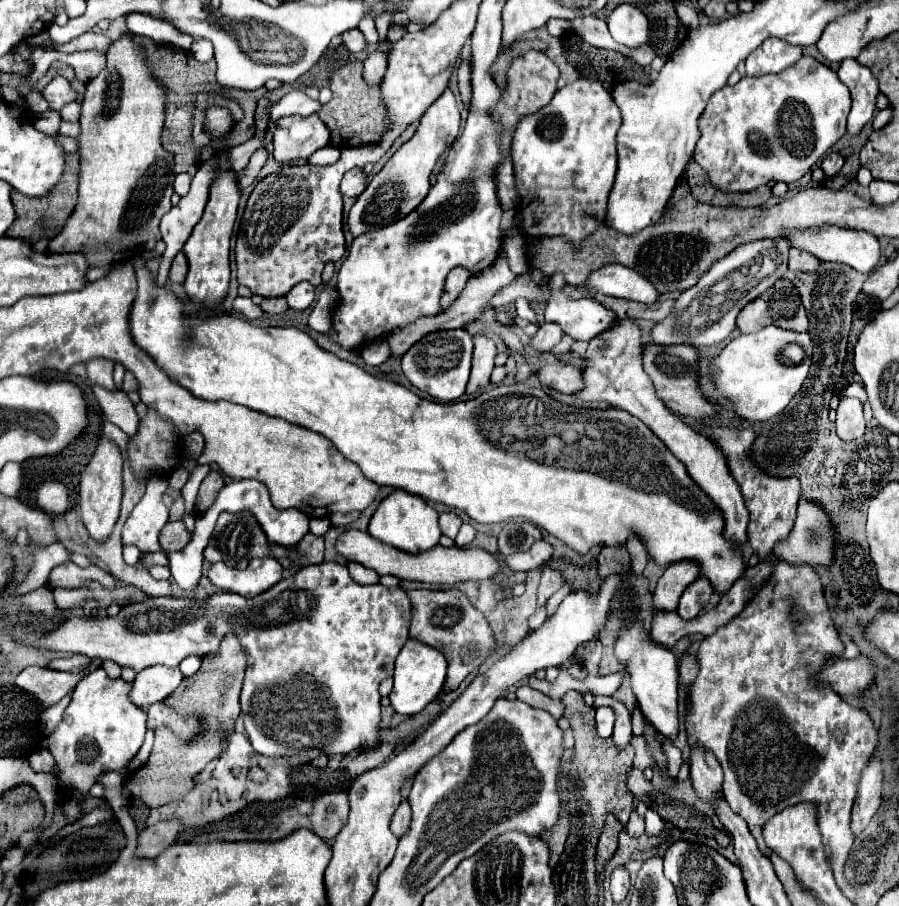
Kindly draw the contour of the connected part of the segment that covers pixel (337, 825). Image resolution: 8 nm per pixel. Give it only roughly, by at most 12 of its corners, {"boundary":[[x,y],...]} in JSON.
{"boundary":[[344,791],[320,795],[310,815],[312,831],[324,841],[348,821]]}

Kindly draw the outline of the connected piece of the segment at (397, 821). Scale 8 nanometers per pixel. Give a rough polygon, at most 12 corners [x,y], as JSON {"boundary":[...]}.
{"boundary":[[408,801],[396,809],[390,829],[402,837],[412,823]]}

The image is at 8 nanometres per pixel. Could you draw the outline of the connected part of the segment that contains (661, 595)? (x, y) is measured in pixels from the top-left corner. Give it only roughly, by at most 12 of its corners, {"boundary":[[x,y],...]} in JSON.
{"boundary":[[698,565],[666,567],[654,591],[654,611],[674,611]]}

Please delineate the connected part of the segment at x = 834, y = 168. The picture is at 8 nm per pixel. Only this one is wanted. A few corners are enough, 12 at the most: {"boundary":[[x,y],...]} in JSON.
{"boundary":[[832,151],[822,161],[822,171],[826,177],[842,169],[844,157]]}

